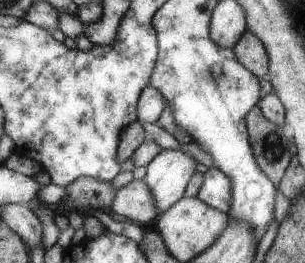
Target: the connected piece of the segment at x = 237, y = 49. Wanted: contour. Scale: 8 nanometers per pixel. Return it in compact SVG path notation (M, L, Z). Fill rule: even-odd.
M246 31L240 41L232 47L237 61L242 62L253 74L260 79L267 76L269 56L264 42L256 34Z

